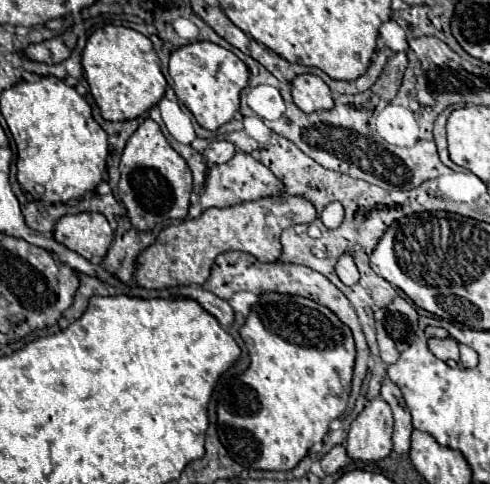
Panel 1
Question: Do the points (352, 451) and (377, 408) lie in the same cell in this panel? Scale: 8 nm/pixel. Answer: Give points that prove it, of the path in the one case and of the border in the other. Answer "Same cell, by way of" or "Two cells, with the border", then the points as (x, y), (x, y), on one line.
Same cell, by way of (366, 451)

